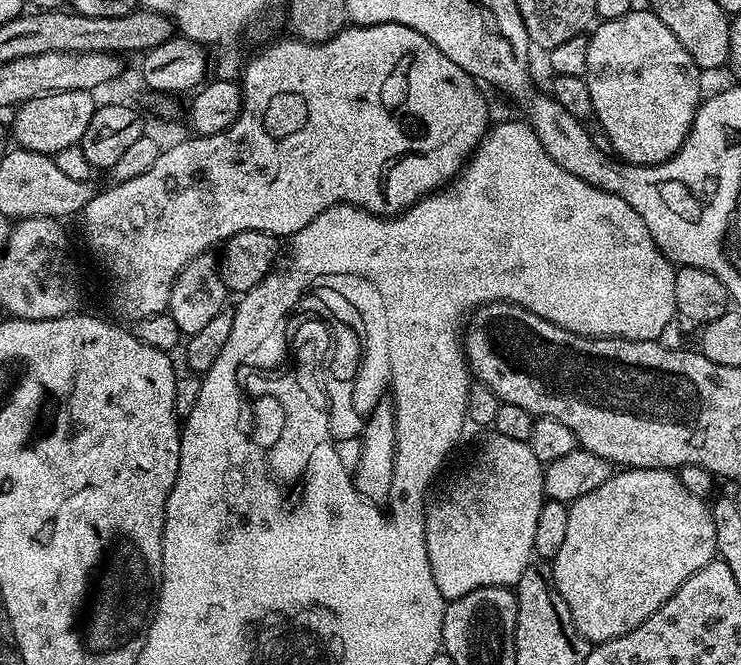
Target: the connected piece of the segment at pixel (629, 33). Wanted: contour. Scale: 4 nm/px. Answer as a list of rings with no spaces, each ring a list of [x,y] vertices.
[[[633,10],[622,18],[597,23],[595,28],[588,36],[586,54],[586,79],[590,86],[595,123],[600,125],[606,134],[611,151],[619,159],[629,164],[664,163],[683,146],[688,131],[692,128],[696,109],[702,103],[701,69],[697,68],[690,54],[686,54],[682,42],[678,42],[673,32],[656,17],[655,11]]]

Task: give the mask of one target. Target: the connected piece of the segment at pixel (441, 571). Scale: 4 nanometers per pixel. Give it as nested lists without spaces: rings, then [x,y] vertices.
[[[496,436],[494,442],[496,449],[493,452],[484,452],[480,456],[480,465],[476,472],[480,475],[480,480],[456,480],[436,501],[429,503],[426,508],[426,554],[430,558],[430,574],[434,574],[434,586],[444,595],[445,601],[451,602],[470,594],[479,588],[503,588],[505,586],[515,586],[522,578],[522,574],[528,569],[528,565],[533,563],[534,553],[534,530],[538,527],[538,510],[542,510],[545,502],[544,494],[544,472],[541,462],[534,458],[534,450],[530,450],[527,442],[515,440],[514,438],[502,438]]]

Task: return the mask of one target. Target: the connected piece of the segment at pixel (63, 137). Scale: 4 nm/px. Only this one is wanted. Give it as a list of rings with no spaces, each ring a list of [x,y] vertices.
[[[66,90],[27,100],[15,109],[16,117],[12,120],[12,136],[17,140],[15,143],[21,149],[40,152],[49,157],[58,150],[66,150],[66,146],[79,144],[98,107],[98,100],[94,97],[92,92]]]

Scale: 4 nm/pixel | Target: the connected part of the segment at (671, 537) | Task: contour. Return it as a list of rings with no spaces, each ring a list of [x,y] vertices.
[[[624,468],[617,471],[606,482],[602,482],[596,490],[590,490],[590,494],[582,494],[582,498],[574,500],[568,505],[566,539],[562,541],[562,547],[558,550],[556,557],[550,561],[550,567],[552,580],[556,583],[558,594],[562,594],[562,602],[566,602],[566,606],[570,610],[570,618],[574,622],[578,634],[582,634],[585,640],[593,645],[598,645],[618,638],[622,634],[630,634],[630,630],[642,626],[642,622],[646,622],[646,618],[650,618],[650,614],[654,614],[654,610],[658,610],[658,606],[666,603],[679,590],[682,582],[686,582],[686,578],[690,578],[695,572],[702,570],[702,566],[706,566],[716,555],[716,535],[714,534],[714,518],[711,507],[701,497],[690,494],[690,490],[686,490],[686,486],[682,486],[679,475],[675,471],[662,468]]]

